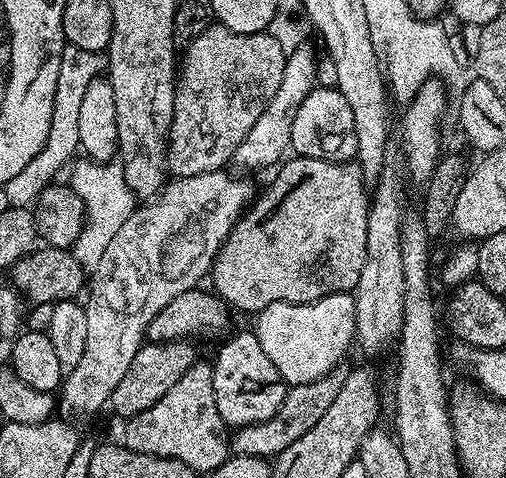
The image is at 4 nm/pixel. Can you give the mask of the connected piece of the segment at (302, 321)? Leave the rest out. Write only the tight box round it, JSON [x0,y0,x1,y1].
[255,294,357,384]

